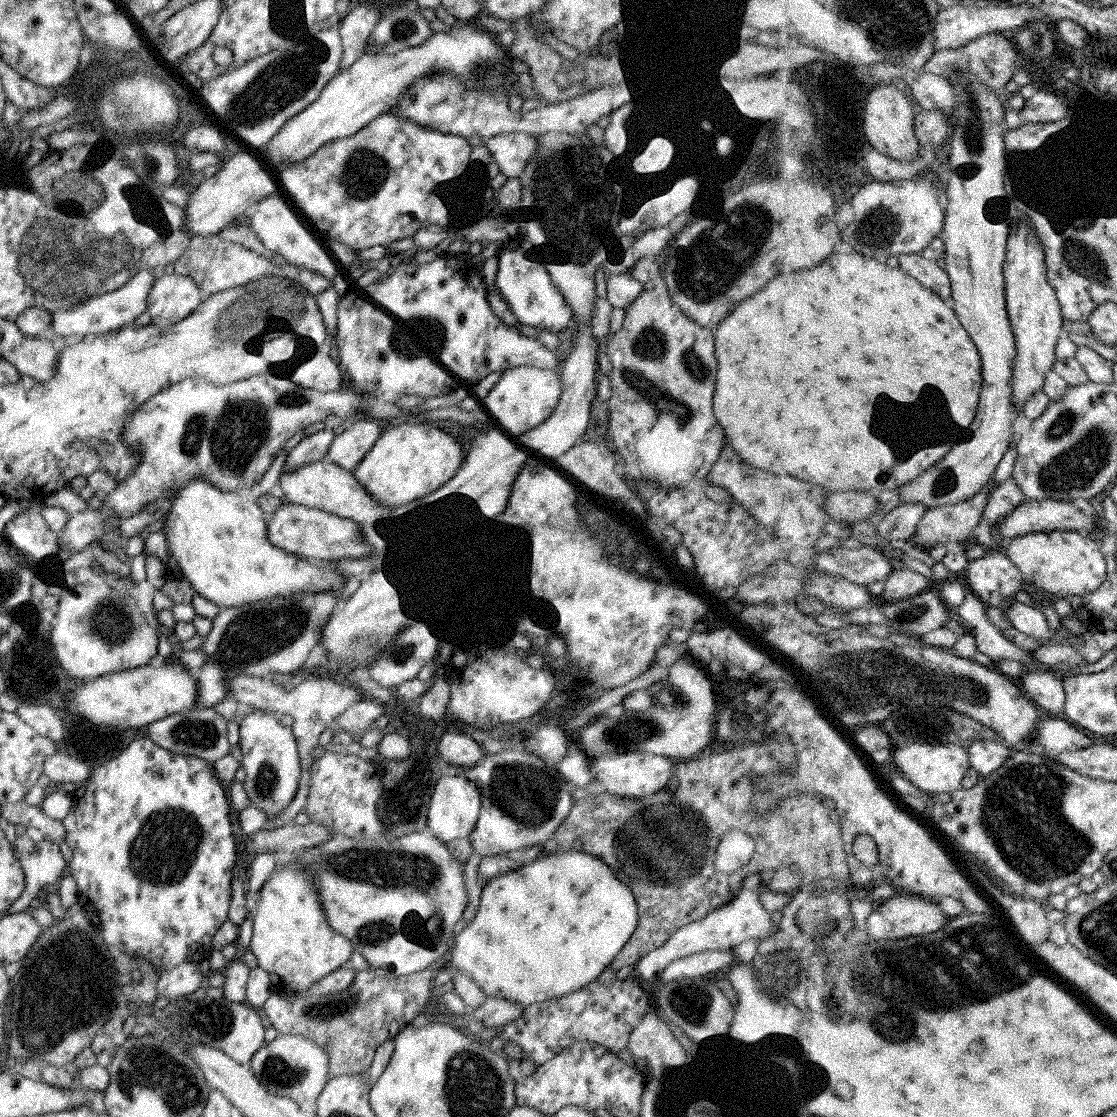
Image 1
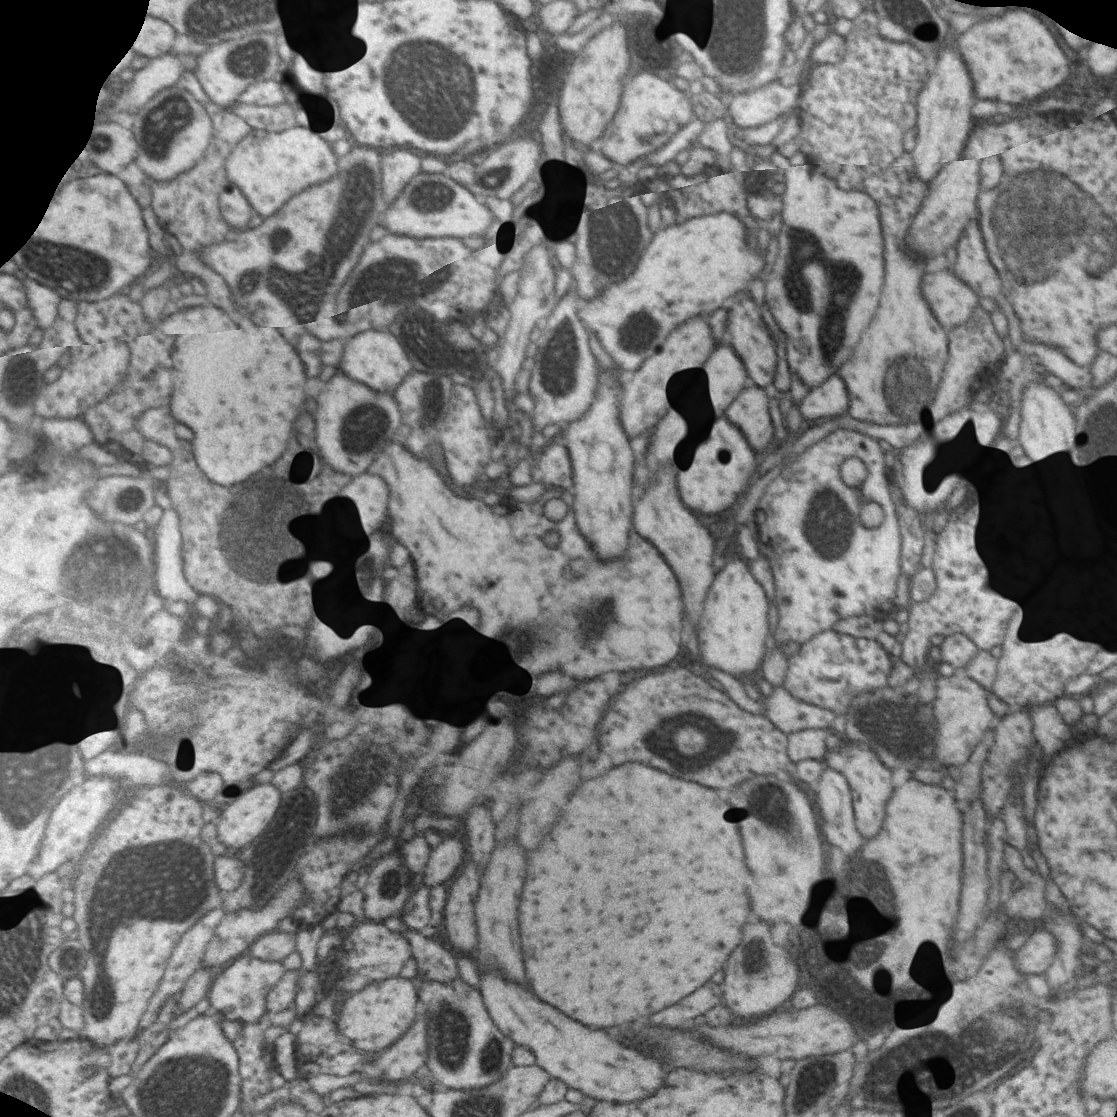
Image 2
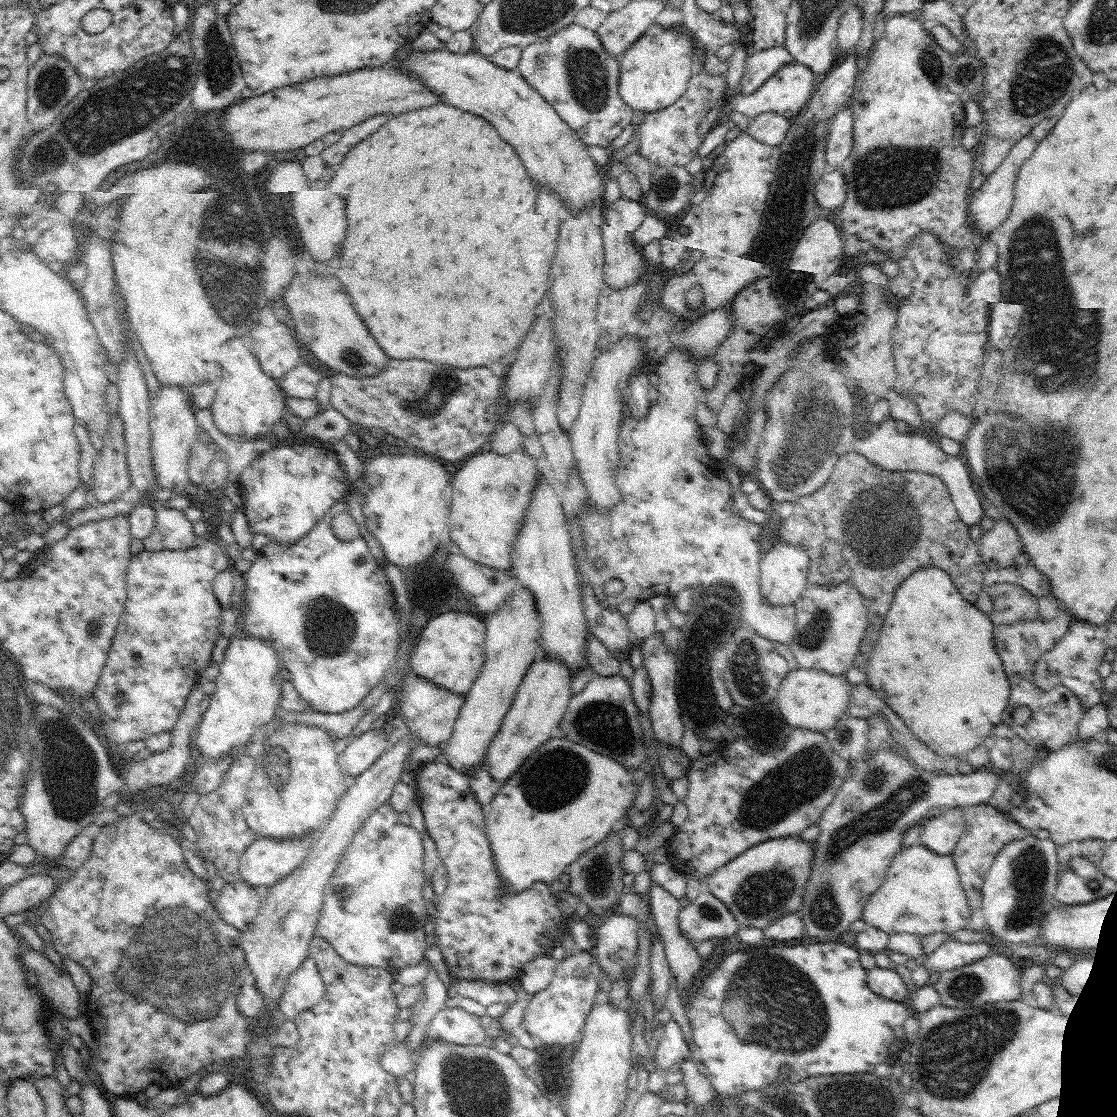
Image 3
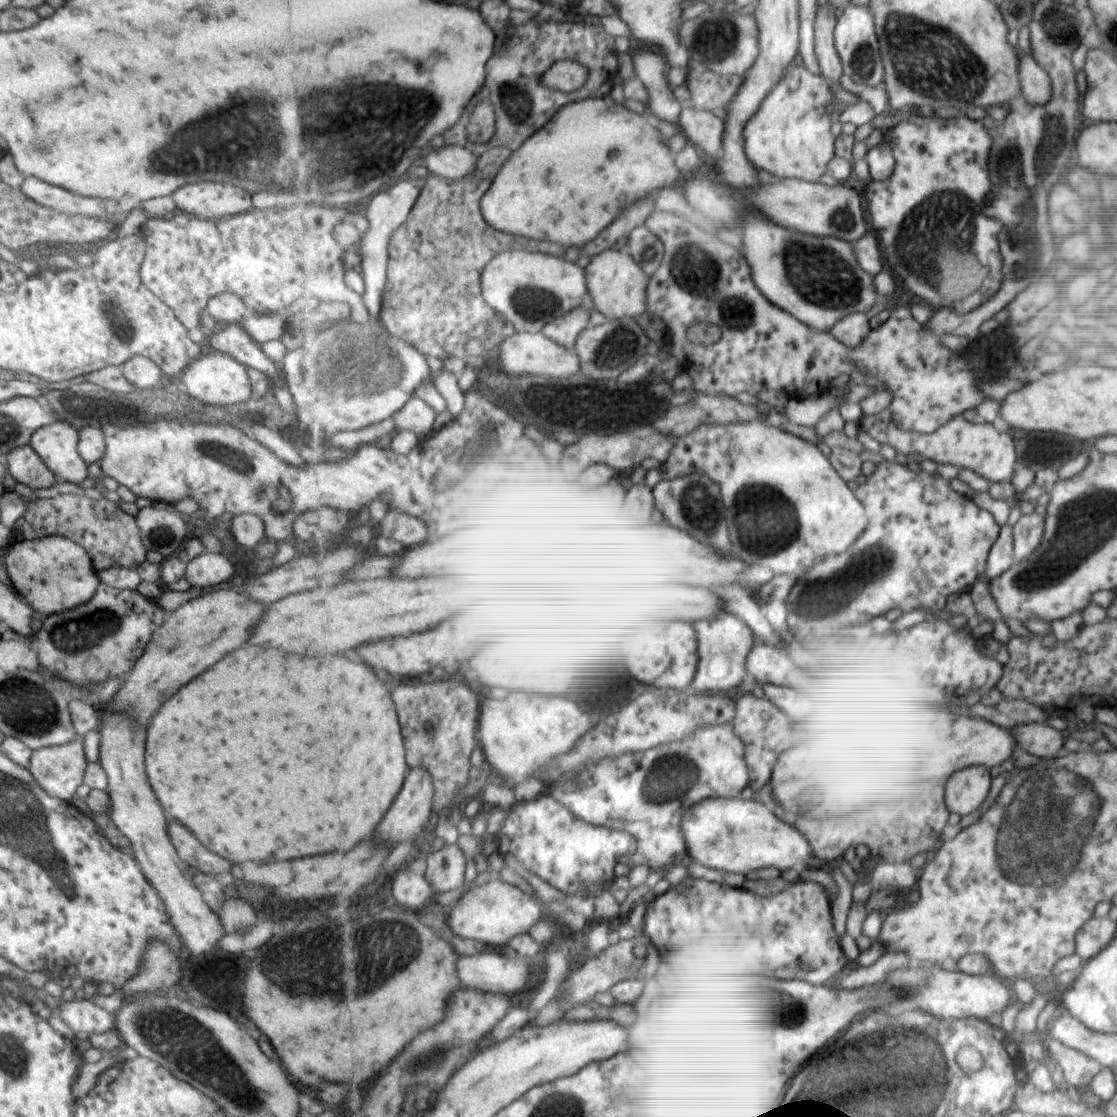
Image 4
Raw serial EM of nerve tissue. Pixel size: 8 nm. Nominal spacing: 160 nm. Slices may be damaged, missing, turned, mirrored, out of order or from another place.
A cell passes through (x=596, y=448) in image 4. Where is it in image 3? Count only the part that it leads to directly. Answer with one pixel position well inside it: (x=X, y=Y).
(x=667, y=729)

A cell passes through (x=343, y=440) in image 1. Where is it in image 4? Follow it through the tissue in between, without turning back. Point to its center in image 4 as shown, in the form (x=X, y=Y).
(x=724, y=642)

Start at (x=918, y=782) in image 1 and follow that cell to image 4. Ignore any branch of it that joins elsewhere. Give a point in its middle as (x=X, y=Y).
(x=217, y=379)

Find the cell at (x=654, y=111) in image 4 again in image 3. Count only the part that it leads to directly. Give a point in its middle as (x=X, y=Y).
(x=860, y=832)

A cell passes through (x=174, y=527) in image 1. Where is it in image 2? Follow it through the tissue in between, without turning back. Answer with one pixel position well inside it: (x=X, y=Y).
(x=693, y=267)

